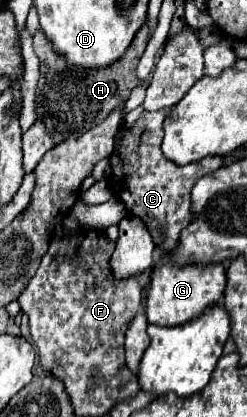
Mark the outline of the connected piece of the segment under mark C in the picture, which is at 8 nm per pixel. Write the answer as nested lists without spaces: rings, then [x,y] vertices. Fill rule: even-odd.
[[[160,109],[160,111],[144,111],[138,121],[124,131],[122,141],[110,155],[110,185],[116,193],[116,197],[126,205],[130,215],[136,215],[144,221],[148,231],[152,233],[152,239],[158,249],[164,253],[172,253],[176,249],[176,243],[180,239],[180,233],[188,223],[192,223],[192,197],[190,191],[194,183],[208,175],[214,173],[216,169],[222,167],[224,159],[220,155],[210,155],[204,157],[196,163],[188,165],[176,165],[174,161],[168,161],[162,155],[162,123],[170,115],[172,109]]]

